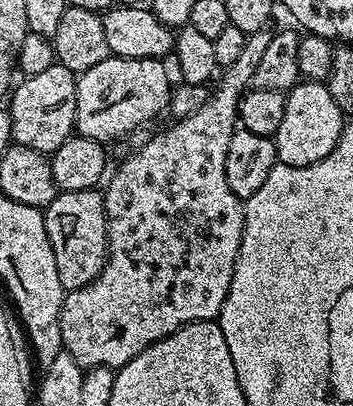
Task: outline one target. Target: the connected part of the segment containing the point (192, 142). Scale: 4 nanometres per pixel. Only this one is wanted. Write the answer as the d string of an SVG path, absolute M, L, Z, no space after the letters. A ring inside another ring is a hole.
M269 28L248 35L239 60L224 67L221 87L213 90L197 111L178 117L174 126L159 131L150 142L143 143L114 172L109 187L103 190L109 256L99 276L83 288L68 291L61 306L61 345L82 368L123 367L139 356L139 352L175 333L180 326L188 322L208 322L220 315L245 227L242 199L237 198L227 184L227 148L233 131L239 126L237 105L241 95L250 89L273 36L274 31Z

